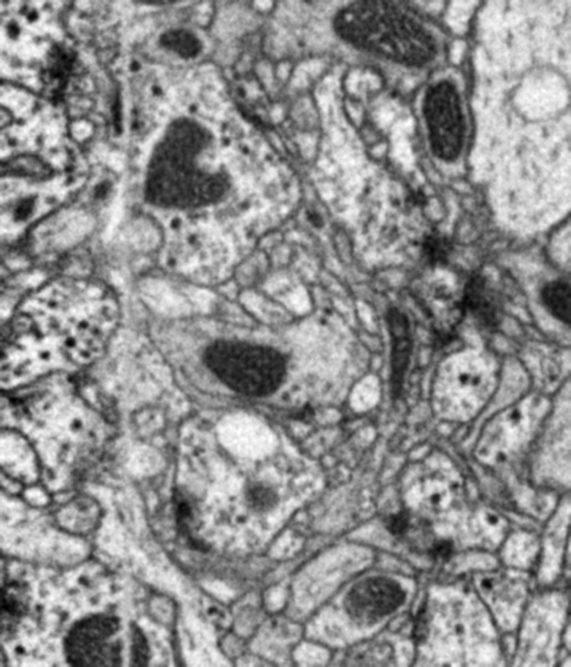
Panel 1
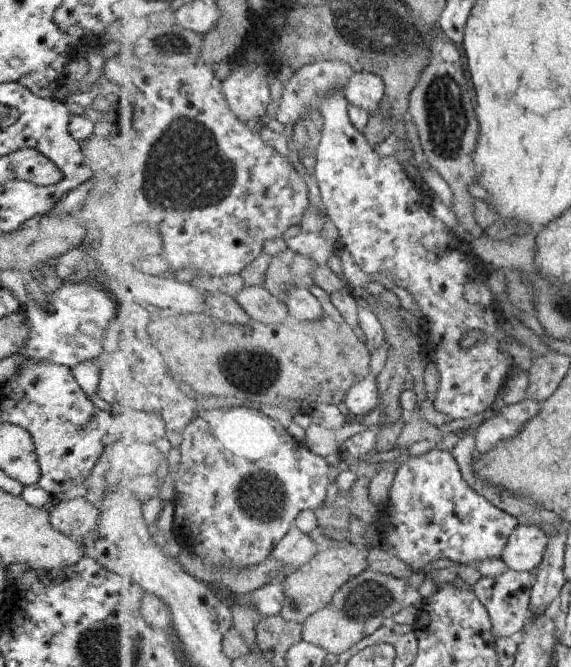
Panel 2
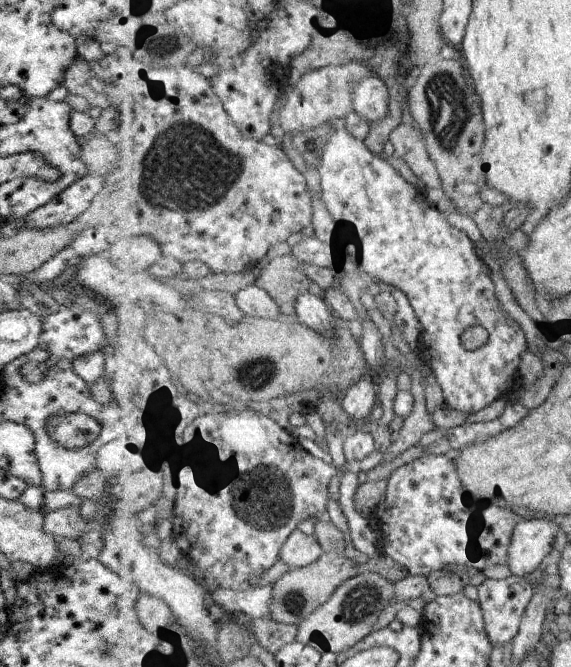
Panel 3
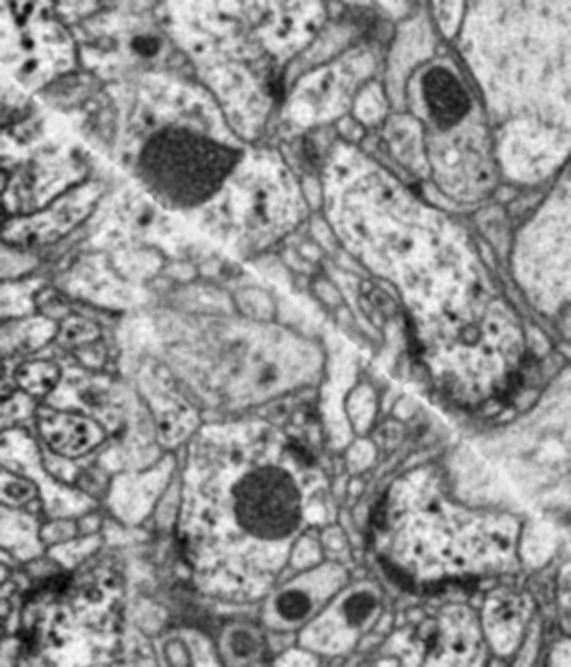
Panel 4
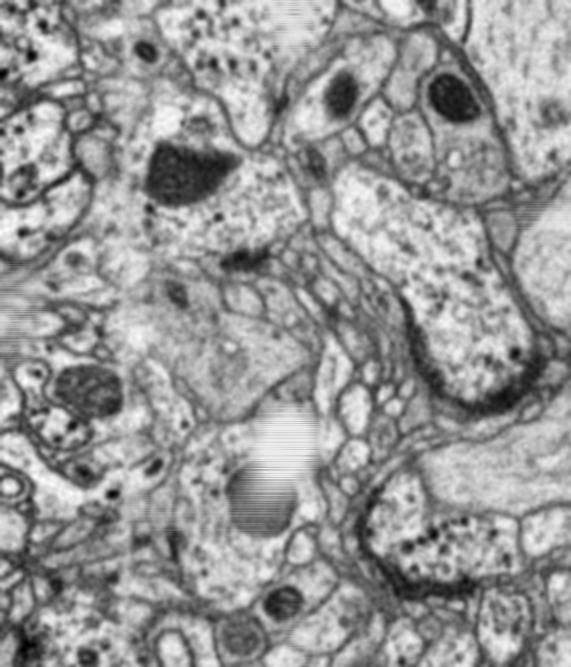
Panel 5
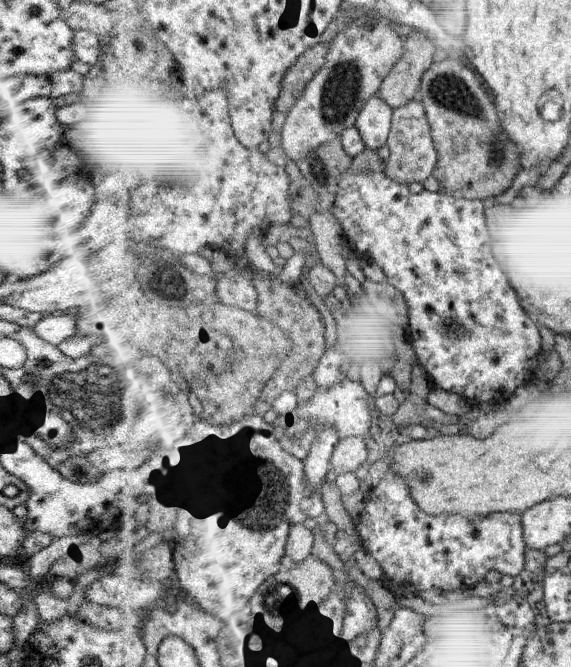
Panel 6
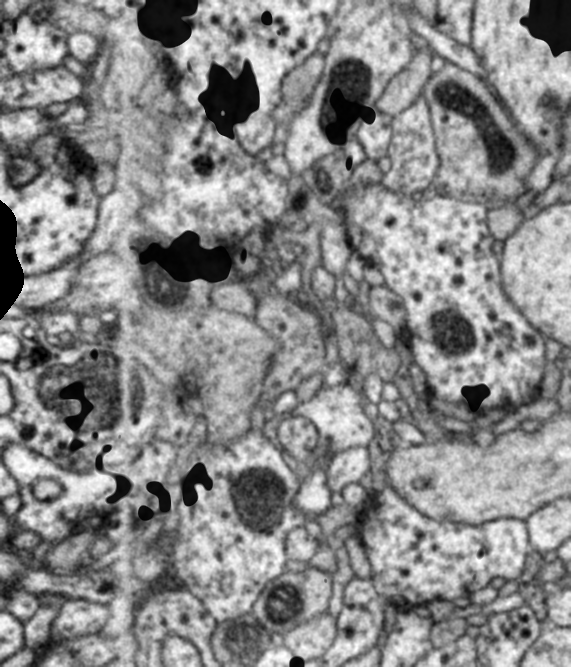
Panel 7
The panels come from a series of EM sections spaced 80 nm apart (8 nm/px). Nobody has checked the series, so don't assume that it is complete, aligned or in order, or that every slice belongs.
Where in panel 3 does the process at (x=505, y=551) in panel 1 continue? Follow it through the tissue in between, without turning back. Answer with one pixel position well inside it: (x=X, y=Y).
(x=534, y=539)

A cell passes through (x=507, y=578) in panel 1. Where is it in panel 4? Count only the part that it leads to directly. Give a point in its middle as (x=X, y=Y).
(x=505, y=616)

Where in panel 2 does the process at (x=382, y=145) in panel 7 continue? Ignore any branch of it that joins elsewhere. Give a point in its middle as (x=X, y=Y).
(x=366, y=90)

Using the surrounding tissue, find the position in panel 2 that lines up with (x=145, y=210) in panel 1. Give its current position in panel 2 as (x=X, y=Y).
(x=145, y=210)

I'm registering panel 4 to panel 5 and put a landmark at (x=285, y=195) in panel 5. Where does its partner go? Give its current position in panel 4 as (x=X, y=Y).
(x=281, y=191)

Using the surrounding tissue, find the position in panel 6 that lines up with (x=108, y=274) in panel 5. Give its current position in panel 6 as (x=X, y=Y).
(x=105, y=269)

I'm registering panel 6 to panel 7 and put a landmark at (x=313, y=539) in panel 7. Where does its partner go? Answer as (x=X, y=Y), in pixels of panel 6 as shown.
(x=311, y=534)

